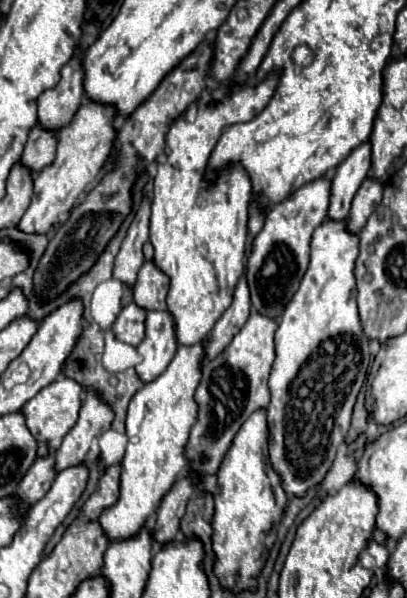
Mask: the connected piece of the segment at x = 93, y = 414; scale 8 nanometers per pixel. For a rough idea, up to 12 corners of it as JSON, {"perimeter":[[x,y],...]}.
{"perimeter":[[86,390],[78,422],[56,450],[60,472],[100,456],[114,410]]}

